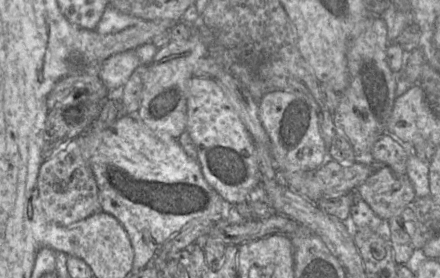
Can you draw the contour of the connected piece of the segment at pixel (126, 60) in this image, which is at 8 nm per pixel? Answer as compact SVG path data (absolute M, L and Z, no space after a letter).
M135 50L117 53L101 63L98 77L108 91L121 90L140 64Z

